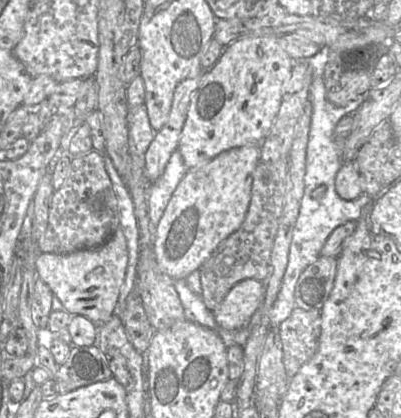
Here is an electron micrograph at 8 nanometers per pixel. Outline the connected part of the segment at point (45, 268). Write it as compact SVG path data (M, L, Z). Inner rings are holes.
M118 228L101 246L78 249L67 254L39 253L35 265L37 276L59 298L65 311L82 315L94 323L106 322L121 306L118 306L120 288L124 282L128 261L125 236Z

